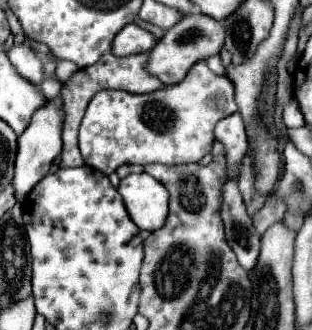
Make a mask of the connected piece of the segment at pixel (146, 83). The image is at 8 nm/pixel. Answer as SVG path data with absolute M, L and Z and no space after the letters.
M105 53L95 65L79 69L69 81L63 83L61 97L65 101L67 119L65 119L65 127L63 127L63 153L61 153L59 167L83 167L85 165L83 157L79 153L79 147L77 147L77 129L81 125L85 107L95 93L99 93L103 89L119 89L119 91L127 91L127 93L151 93L155 89L165 87L157 77L149 77L149 73L145 71L145 65L147 65L147 53L127 55L127 57L117 57L113 53Z

